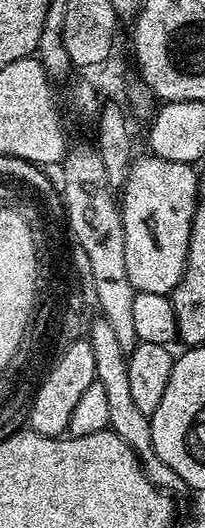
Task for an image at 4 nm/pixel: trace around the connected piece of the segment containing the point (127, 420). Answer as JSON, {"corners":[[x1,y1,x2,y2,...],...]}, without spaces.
{"corners":[[103,318,94,319,94,323,90,327,88,324,87,327,87,341,91,345,91,353,95,353,96,382,101,383,103,389,107,392,108,430,113,431,119,437,123,437,123,441,127,441,127,445,137,454,137,460,141,462,141,468,145,471,145,475,160,491,184,492,186,486,183,477,179,477,179,473,175,473,175,469,171,469,171,465,167,465,161,460,159,453,155,453,151,441,150,416,144,415,135,406,135,400,131,398,131,385,127,381,129,361,126,352,119,349,119,340,115,338,115,332,111,329,111,325,107,325,107,321]]}

